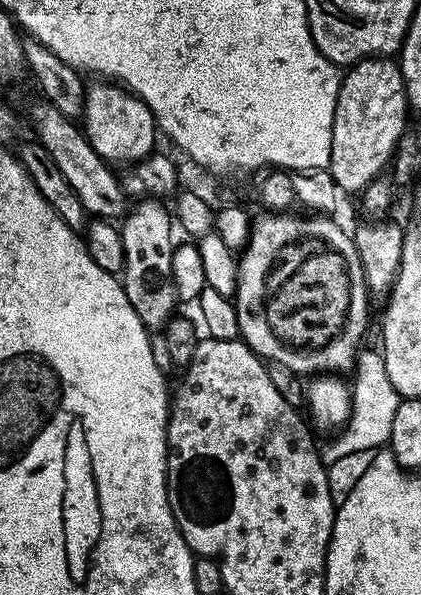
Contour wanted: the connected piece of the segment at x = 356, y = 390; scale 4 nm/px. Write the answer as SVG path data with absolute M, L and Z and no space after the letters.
M360 348L356 352L356 362L353 366L355 383L352 382L351 385L351 414L337 435L340 436L331 443L324 444L320 450L320 457L328 467L333 467L333 464L351 455L378 450L386 446L391 439L393 420L401 398L389 381L382 354L376 348L367 348Z

